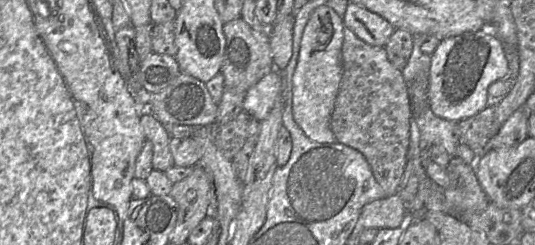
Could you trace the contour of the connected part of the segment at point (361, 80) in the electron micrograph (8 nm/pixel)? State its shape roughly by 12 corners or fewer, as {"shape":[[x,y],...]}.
{"shape":[[344,26],[336,141],[386,196],[407,163],[412,110],[384,47]]}

